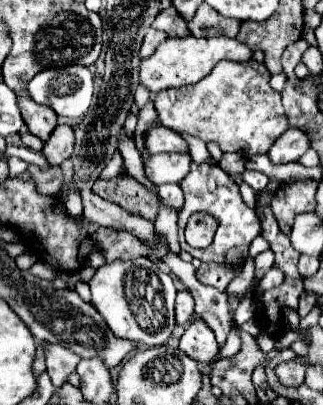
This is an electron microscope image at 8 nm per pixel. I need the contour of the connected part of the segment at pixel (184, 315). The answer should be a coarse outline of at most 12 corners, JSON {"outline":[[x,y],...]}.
{"outline":[[189,290],[177,292],[177,324],[193,316],[193,296]]}

